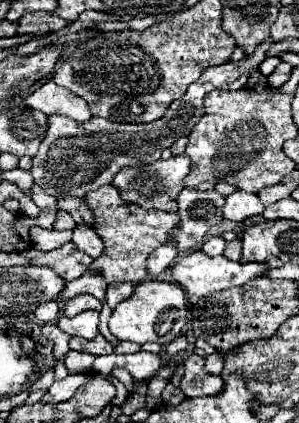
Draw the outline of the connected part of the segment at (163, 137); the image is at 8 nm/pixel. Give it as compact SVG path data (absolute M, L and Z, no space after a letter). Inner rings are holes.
M265 40L255 48L255 54L221 66L203 70L203 76L187 88L187 92L171 104L163 118L151 124L119 124L93 116L91 122L79 124L67 116L49 116L47 134L39 146L37 156L31 160L35 184L45 192L67 192L73 198L85 198L89 190L111 186L113 176L123 168L141 168L161 158L161 152L169 148L179 136L187 136L191 128L203 116L203 96L211 90L239 90L245 86L249 72L265 60L265 52L273 40ZM179 128L179 134L177 134Z

